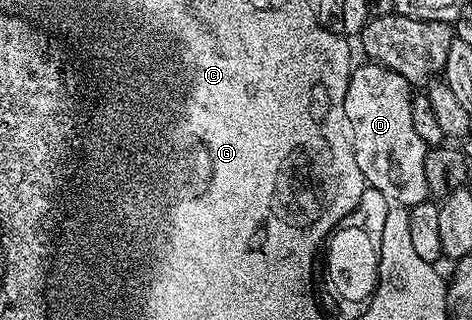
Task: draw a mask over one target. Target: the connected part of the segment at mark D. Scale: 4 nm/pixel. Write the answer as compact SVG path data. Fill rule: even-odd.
M364 62L364 65L353 67L352 76L348 80L348 89L344 99L344 118L352 137L352 149L356 152L356 161L364 175L364 183L369 189L381 192L393 205L410 209L415 204L429 199L430 193L426 186L426 166L424 154L426 145L414 131L414 118L410 115L413 85L408 83L402 74L384 68L380 64Z

